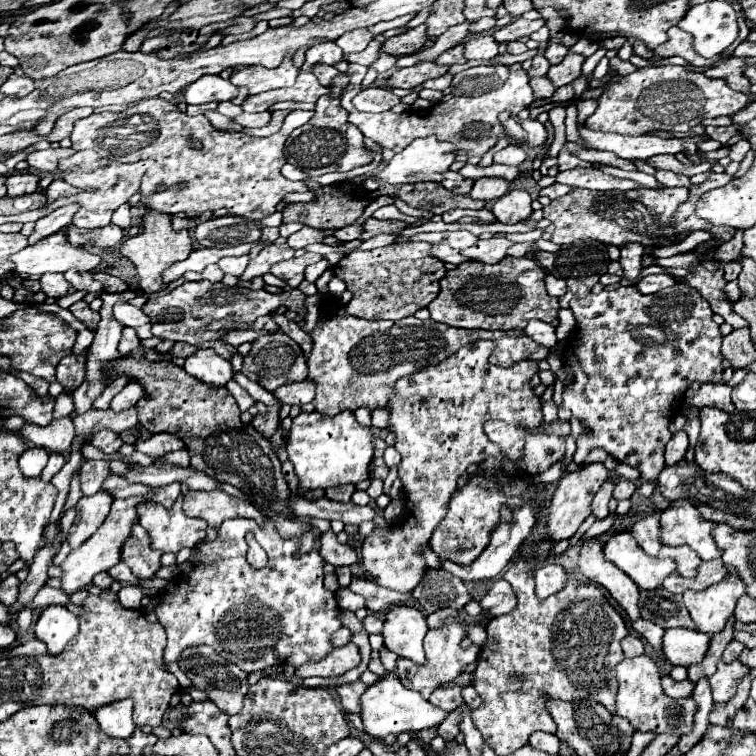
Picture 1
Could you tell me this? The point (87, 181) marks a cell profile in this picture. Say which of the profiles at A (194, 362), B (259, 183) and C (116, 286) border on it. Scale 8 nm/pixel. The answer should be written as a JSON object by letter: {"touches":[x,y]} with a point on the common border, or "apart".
{"A":"apart","B":{"touches":[136,161]},"C":"apart"}

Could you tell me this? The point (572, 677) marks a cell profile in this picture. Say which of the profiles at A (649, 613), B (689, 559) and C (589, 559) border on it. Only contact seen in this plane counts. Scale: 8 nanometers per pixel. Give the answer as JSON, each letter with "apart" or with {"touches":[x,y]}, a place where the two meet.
{"A":"apart","B":"apart","C":{"touches":[592,581]}}

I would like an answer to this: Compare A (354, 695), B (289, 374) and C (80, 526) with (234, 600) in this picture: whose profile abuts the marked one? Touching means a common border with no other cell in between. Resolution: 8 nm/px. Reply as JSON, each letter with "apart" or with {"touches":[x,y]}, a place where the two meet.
{"A":"apart","B":"apart","C":"apart"}

